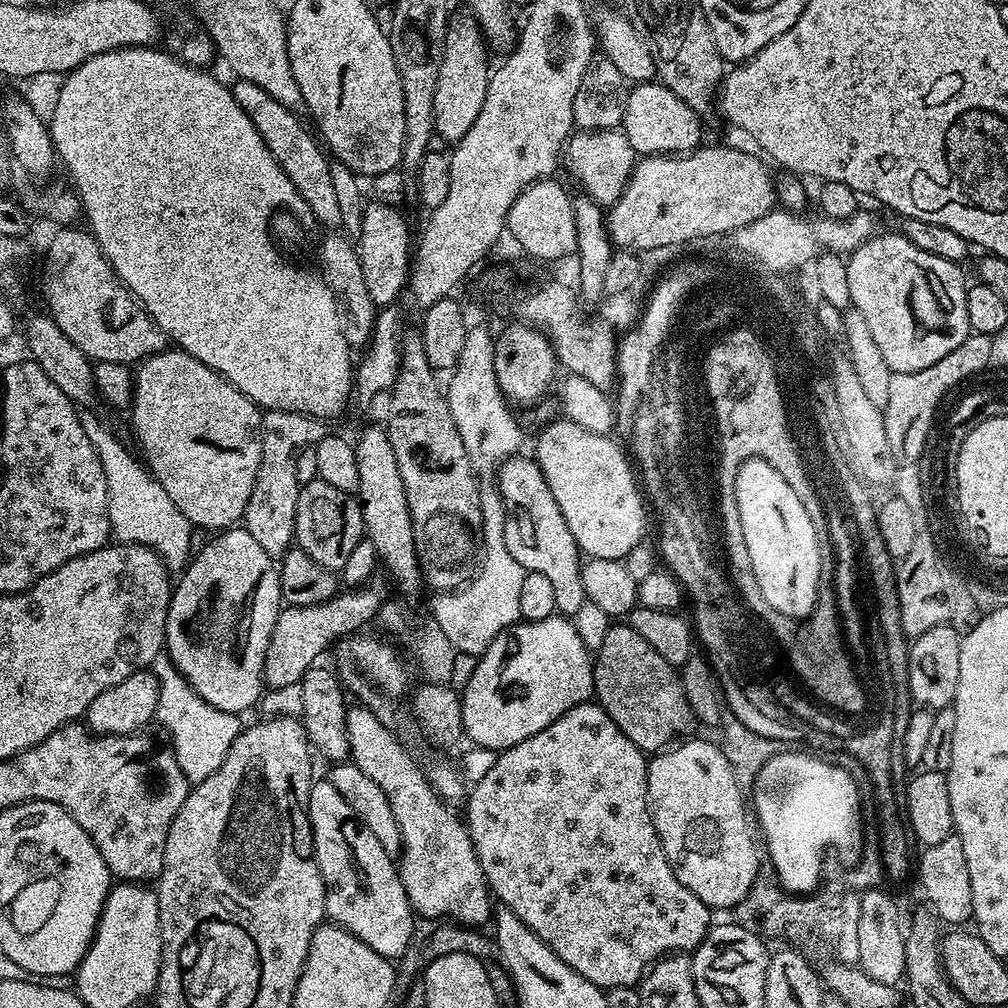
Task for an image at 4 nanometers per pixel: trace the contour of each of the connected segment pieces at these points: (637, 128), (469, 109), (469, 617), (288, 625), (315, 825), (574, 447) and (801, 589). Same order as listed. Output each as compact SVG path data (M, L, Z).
M659 82L637 83L628 93L622 131L637 154L687 154L701 143L700 127L696 111Z
M475 15L460 16L451 21L444 39L444 61L440 63L438 86L434 94L434 132L437 137L451 142L459 142L474 126L474 118L486 102L486 86L490 75L488 64L489 45L484 39Z
M492 510L484 513L483 531L487 533L482 540L482 559L474 575L467 584L455 589L444 590L432 604L431 619L436 620L457 653L464 652L471 658L479 657L494 642L494 638L507 633L513 624L521 619L518 597L522 591L523 566L506 550L504 531L506 516L503 511Z
M361 586L351 590L337 591L327 602L308 602L303 606L281 607L274 622L272 637L264 655L264 682L268 688L281 688L299 684L306 670L317 663L328 644L328 635L333 632L336 638L347 638L359 633L363 624L377 617L380 605L386 596L373 586Z
M316 778L308 795L308 820L312 823L311 847L316 848L314 859L324 879L324 906L327 917L354 933L375 952L389 958L397 958L408 948L412 940L412 916L414 909L400 881L400 874L393 857L382 850L382 842L374 838L374 830L366 826L352 808L352 803L335 789L327 778Z
M559 418L536 440L534 459L544 472L544 481L554 494L562 514L566 518L568 529L579 545L583 555L593 560L618 560L634 550L645 539L644 531L648 528L649 509L646 507L646 497L638 483L637 473L626 455L625 449L619 448L612 441L611 435L600 436L597 432L586 430L572 420Z
M763 458L743 462L736 476L736 490L754 577L762 588L763 597L770 606L776 607L784 616L790 616L797 622L811 617L815 613L812 611L816 608L816 599L820 596L820 540L816 537L816 524L812 521L807 506L800 501L801 493L792 488L775 465Z

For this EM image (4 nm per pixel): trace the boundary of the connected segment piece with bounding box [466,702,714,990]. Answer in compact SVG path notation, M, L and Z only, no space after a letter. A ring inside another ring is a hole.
M589 702L574 706L566 714L559 716L553 724L546 726L546 730L538 730L538 734L503 749L497 755L494 766L490 766L489 772L471 785L466 796L467 804L466 827L491 893L498 900L500 898L499 903L509 908L523 924L530 926L530 930L534 930L534 934L538 934L538 938L542 938L542 942L546 942L546 946L550 946L550 950L554 950L554 954L558 954L558 958L562 958L562 962L566 962L570 970L582 974L582 978L598 985L602 990L639 985L650 965L663 956L695 952L714 923L713 913L708 905L703 904L690 890L686 890L682 882L678 882L662 850L662 842L656 833L648 802L648 760L645 753L634 746L634 742L630 742L626 734L622 734L622 730L599 703Z

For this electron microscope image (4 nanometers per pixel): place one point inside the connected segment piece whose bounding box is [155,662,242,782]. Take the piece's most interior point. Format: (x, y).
(201, 735)

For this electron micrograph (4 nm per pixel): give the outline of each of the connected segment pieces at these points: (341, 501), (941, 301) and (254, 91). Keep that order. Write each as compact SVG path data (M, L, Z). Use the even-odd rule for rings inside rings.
M319 478L300 485L294 544L310 554L310 558L314 558L321 568L342 570L346 566L346 558L350 558L350 550L354 550L354 546L358 546L365 536L364 509L353 493L337 490L335 486L330 486L330 482Z
M892 232L872 236L847 257L850 302L866 317L874 342L893 372L918 372L946 358L970 335L966 318L969 281L955 260L940 260Z
M237 79L236 85L231 85L232 96L238 102L238 106L254 122L260 137L264 139L264 144L270 150L270 154L282 166L282 170L290 178L290 182L296 187L296 192L301 201L310 211L316 215L316 220L320 224L325 224L328 230L336 230L341 227L337 195L334 194L334 184L331 181L333 165L328 165L329 157L325 149L318 143L317 137L304 129L302 121L296 117L297 113L291 108L287 108L272 98L261 86L256 86L254 82Z

